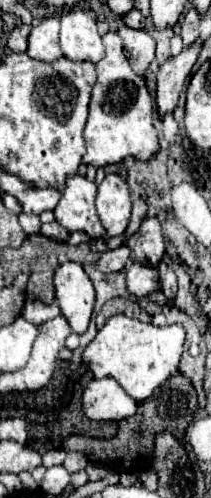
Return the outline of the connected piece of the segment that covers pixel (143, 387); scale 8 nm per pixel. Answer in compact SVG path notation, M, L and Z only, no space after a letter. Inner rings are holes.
M125 314L111 316L105 326L97 332L91 344L83 350L83 362L89 366L95 378L115 378L131 398L143 402L159 388L167 378L177 374L179 360L183 354L185 330L179 324L153 326Z

